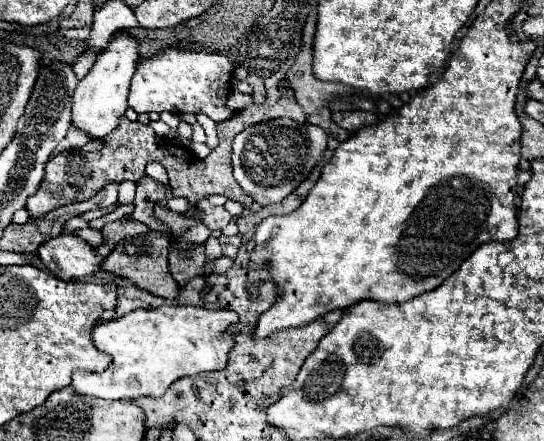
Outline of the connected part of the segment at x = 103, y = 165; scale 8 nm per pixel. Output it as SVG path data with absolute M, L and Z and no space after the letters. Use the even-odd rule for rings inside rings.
M280 86L280 98L276 104L268 106L268 104L250 104L244 110L234 112L232 118L224 120L218 124L218 138L220 144L216 146L216 150L210 152L210 156L206 160L196 160L194 154L186 148L182 148L182 144L178 140L162 140L156 142L156 134L152 130L150 124L142 124L142 122L132 122L126 116L120 118L120 124L114 132L110 132L108 136L100 138L102 148L100 152L82 152L80 148L76 150L68 150L68 152L60 152L58 156L50 158L46 164L46 174L38 186L38 190L30 196L26 208L32 216L42 216L44 212L52 210L52 208L60 208L64 204L70 202L80 202L80 200L88 200L92 198L106 182L124 182L124 180L140 180L142 172L146 168L146 164L151 162L160 162L172 182L172 190L174 196L184 196L188 198L189 209L184 212L186 216L194 216L194 208L197 208L196 202L200 198L206 198L210 194L222 194L228 200L236 200L240 202L244 208L250 208L254 204L254 200L250 200L242 188L238 188L238 182L232 176L232 164L230 164L230 144L234 140L234 136L238 132L242 132L244 128L258 124L258 122L266 122L266 120L274 120L274 118L292 118L296 122L304 122L306 114L302 112L302 108L296 104L294 92L290 86Z

